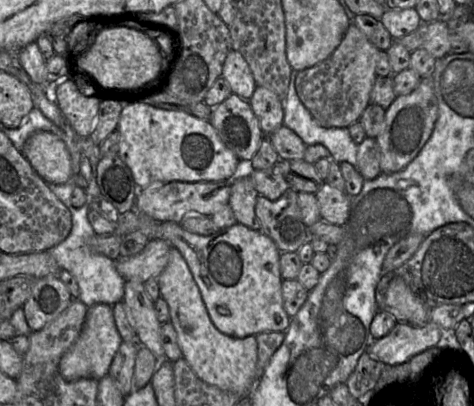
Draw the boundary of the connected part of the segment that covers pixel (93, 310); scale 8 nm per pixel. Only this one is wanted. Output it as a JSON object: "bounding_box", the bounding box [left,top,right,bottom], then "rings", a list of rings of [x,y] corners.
{"bounding_box":[60,303,122,382],"rings":[[[100,303],[89,307],[78,339],[60,359],[60,375],[68,382],[82,378],[100,381],[108,374],[112,360],[122,342],[115,324],[112,306]]]}

